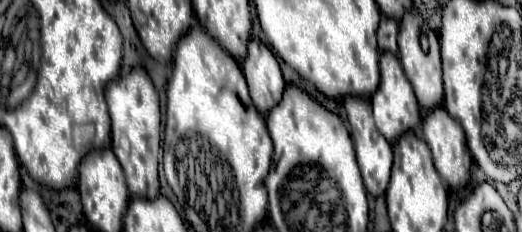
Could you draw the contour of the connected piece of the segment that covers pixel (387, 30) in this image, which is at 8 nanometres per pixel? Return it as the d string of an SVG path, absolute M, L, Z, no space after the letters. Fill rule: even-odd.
M381 17L379 29L377 29L379 51L389 51L389 53L397 55L397 33L399 33L399 23L395 19Z

